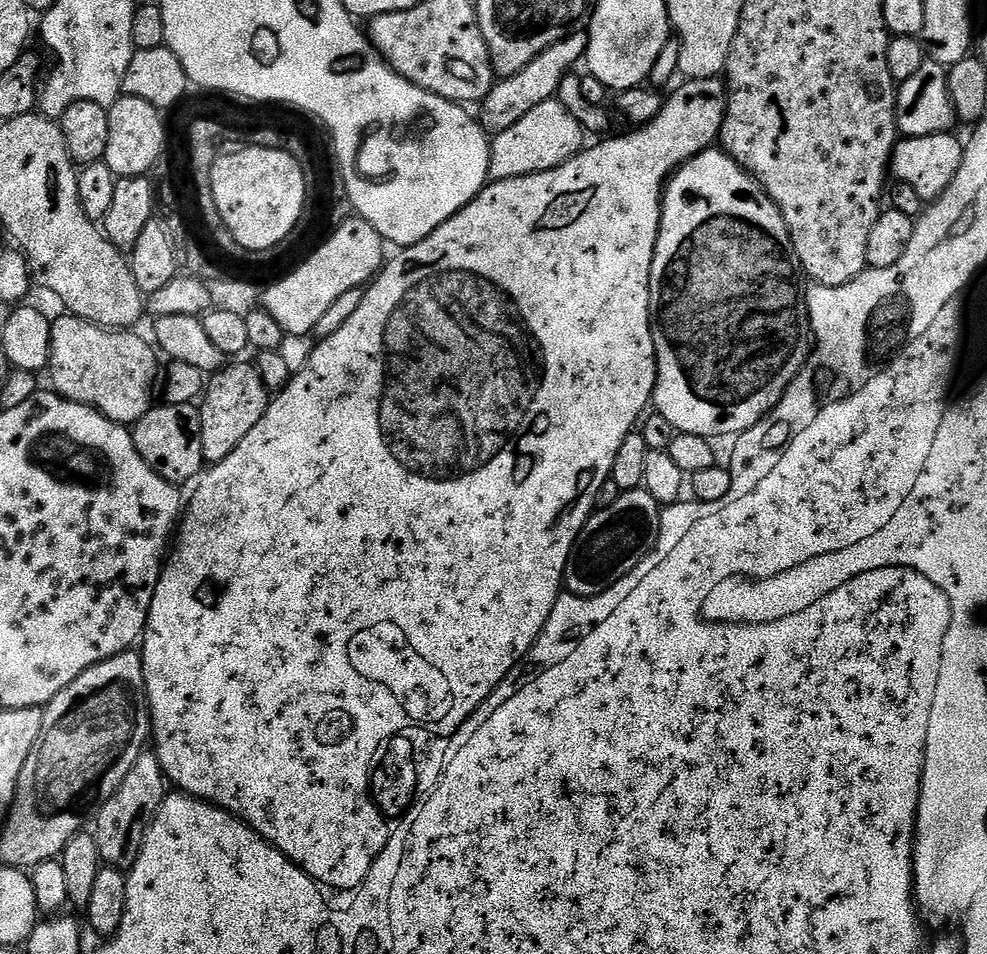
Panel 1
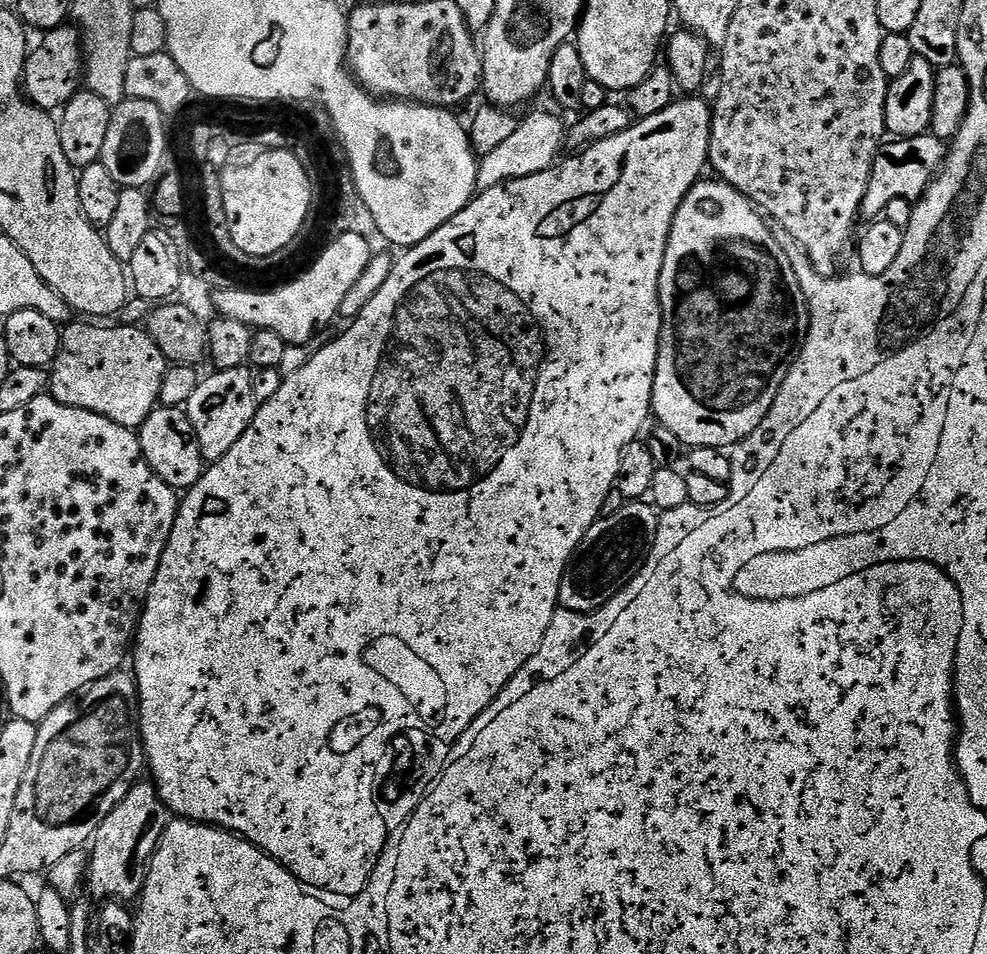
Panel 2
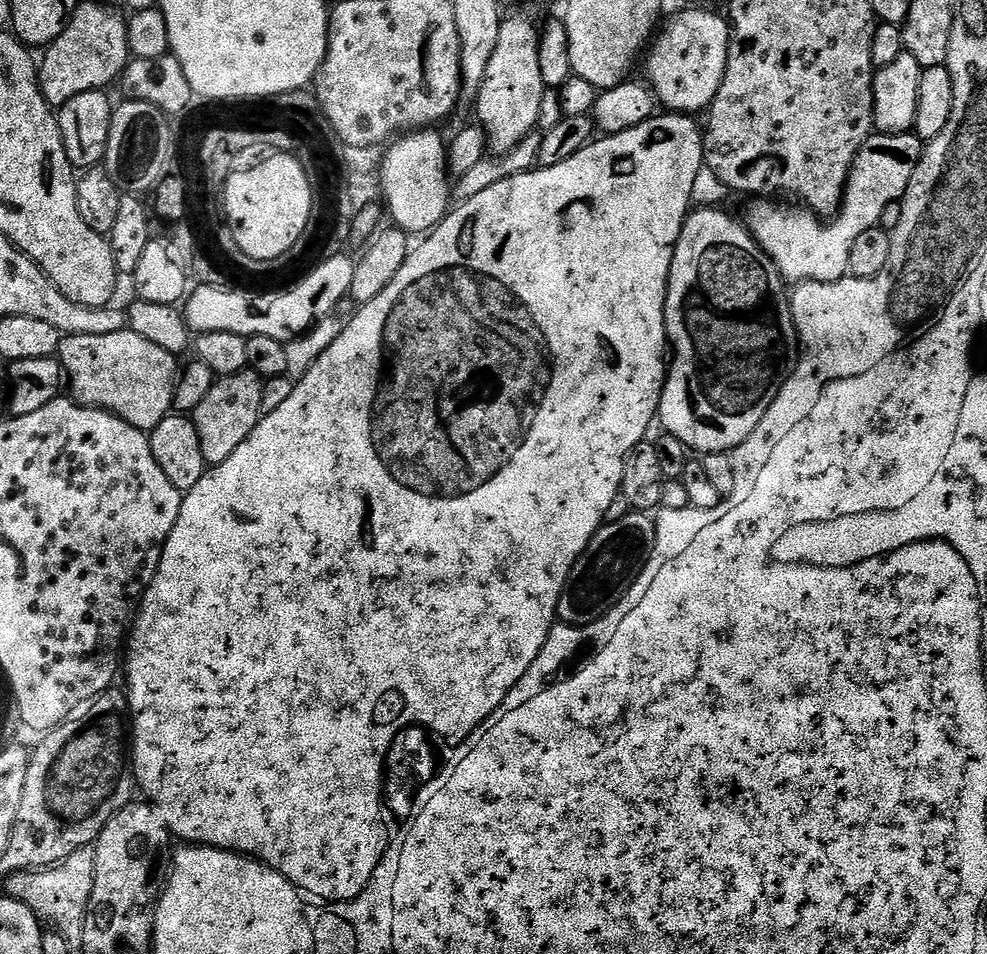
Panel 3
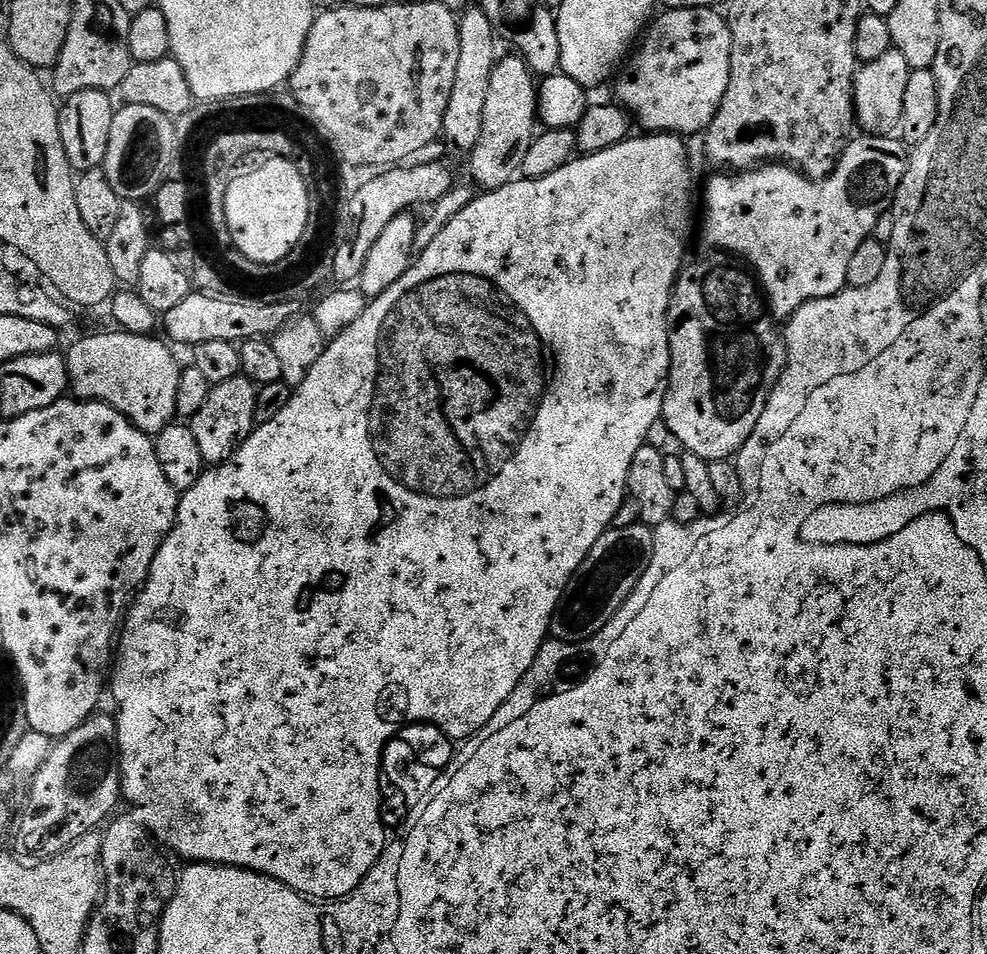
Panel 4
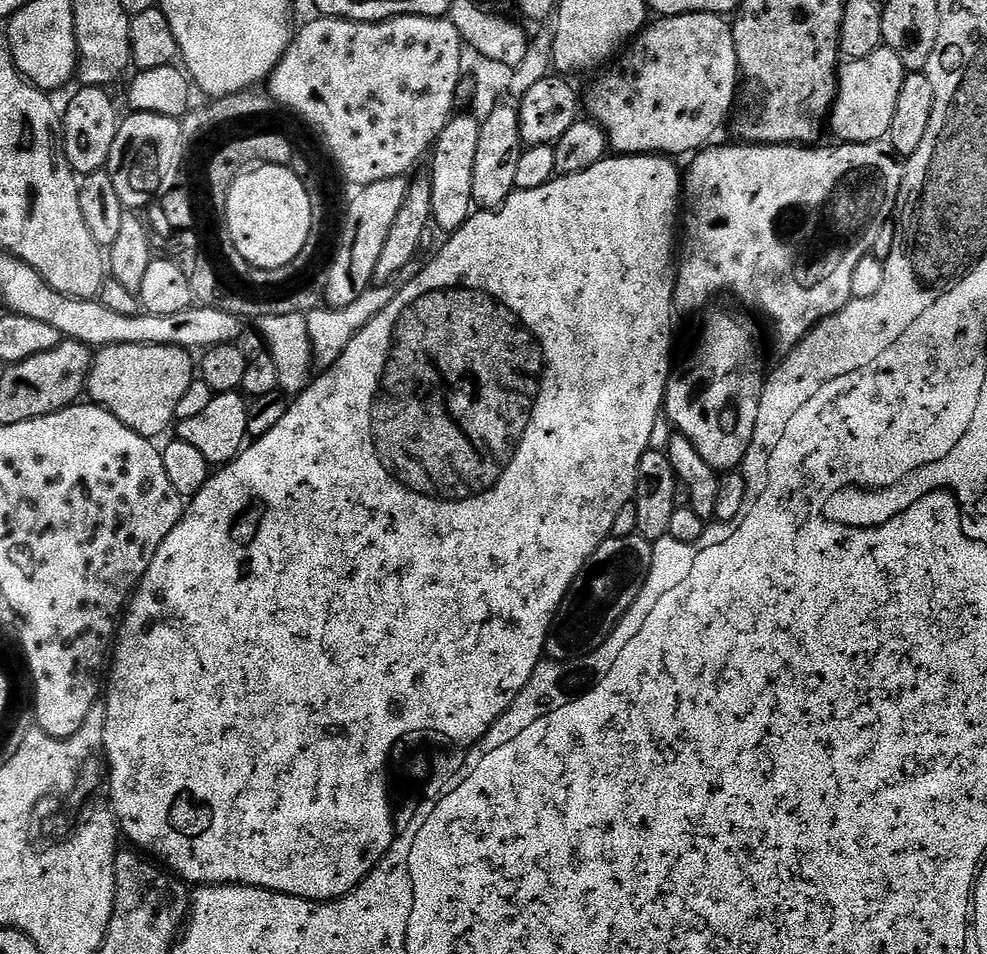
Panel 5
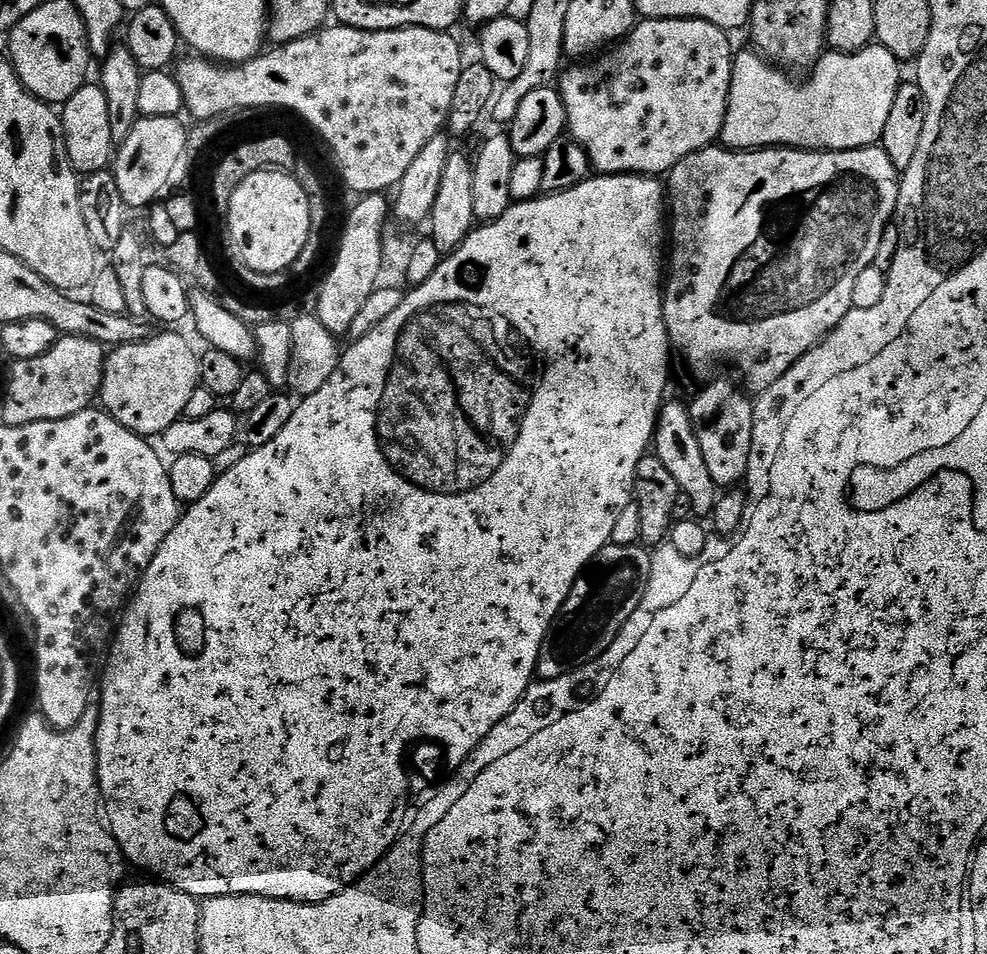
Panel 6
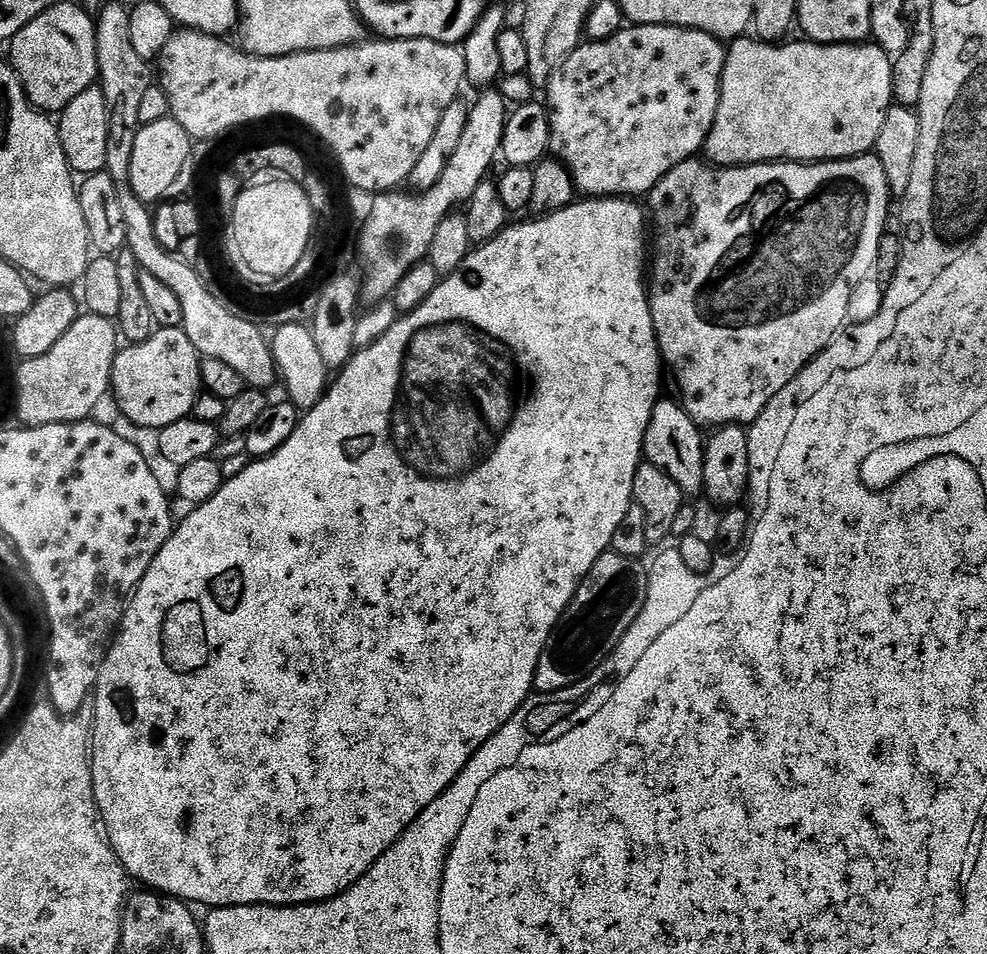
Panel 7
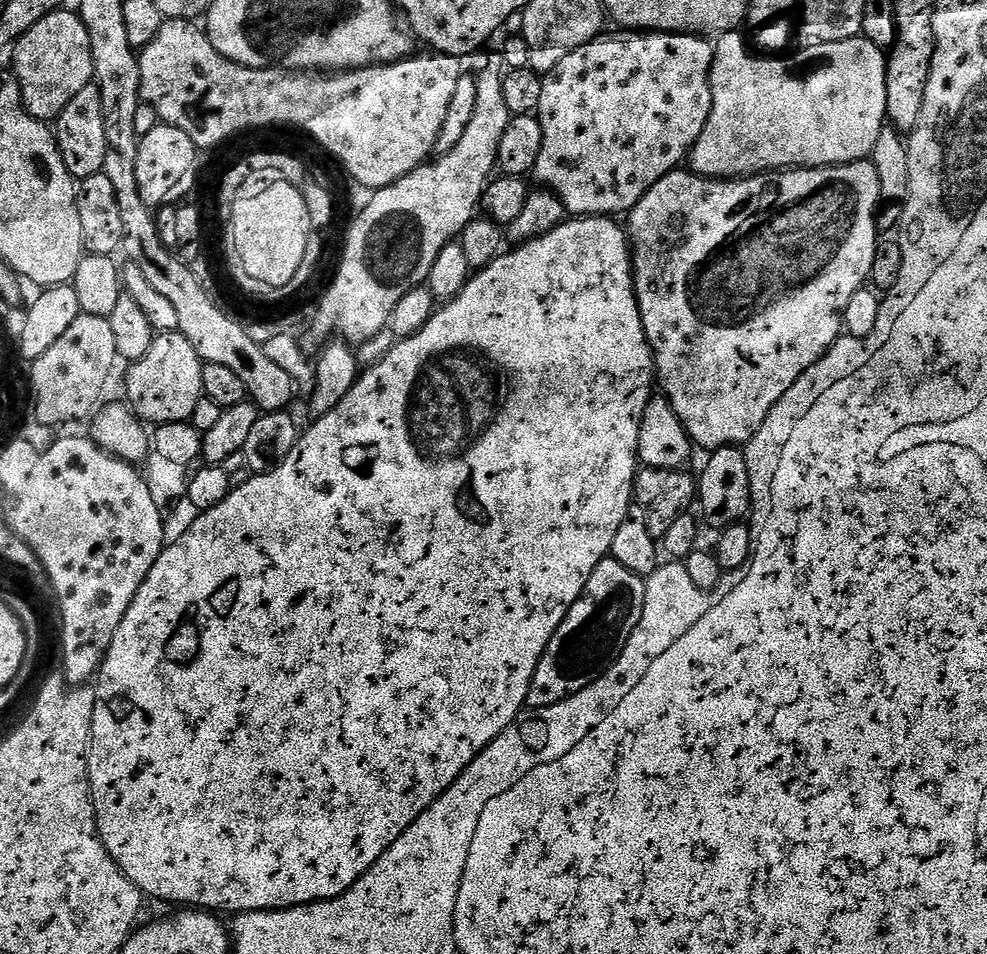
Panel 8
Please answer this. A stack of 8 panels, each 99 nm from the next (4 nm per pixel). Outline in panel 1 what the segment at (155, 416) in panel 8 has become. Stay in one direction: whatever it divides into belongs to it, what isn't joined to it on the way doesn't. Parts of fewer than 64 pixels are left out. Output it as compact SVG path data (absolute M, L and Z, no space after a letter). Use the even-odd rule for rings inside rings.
M63 315L52 320L50 373L56 395L95 408L115 424L135 425L154 404L152 387L158 384L157 349L135 336L135 331L109 330L80 316Z

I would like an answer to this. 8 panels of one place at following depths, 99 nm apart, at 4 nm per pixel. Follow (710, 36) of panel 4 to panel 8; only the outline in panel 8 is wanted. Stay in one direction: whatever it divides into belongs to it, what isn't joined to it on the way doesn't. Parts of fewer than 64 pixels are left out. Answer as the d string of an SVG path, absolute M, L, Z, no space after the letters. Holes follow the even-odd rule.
M625 31L624 36L608 36L601 34L586 45L573 50L566 58L559 62L554 70L543 77L542 100L538 111L538 119L542 126L542 150L538 154L538 162L534 169L537 185L553 192L564 203L565 213L573 217L606 216L620 218L631 213L634 206L638 206L640 199L666 174L677 171L680 164L691 157L698 138L706 126L712 113L712 87L710 74L716 49L711 39L703 36L689 36L682 32L638 32Z

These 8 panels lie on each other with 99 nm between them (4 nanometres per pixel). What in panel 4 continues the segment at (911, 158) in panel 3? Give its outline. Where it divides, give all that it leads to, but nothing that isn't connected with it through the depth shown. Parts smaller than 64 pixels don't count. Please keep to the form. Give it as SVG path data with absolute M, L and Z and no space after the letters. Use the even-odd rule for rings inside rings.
M860 134L848 141L836 169L824 180L811 180L803 172L779 162L769 162L747 172L712 176L704 188L707 247L743 258L758 277L773 317L787 321L806 302L844 291L849 263L858 246L873 235L878 218L893 207L896 191L907 172L909 155L909 149L899 139Z

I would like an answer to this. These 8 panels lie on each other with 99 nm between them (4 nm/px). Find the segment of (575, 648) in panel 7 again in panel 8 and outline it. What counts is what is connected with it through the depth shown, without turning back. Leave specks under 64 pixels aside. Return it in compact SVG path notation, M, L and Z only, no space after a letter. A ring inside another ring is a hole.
M609 558L596 567L594 574L590 574L590 582L586 582L584 593L578 598L578 602L574 602L562 626L558 626L554 638L548 643L544 657L540 659L540 665L528 691L528 698L531 707L534 706L533 709L546 708L550 704L557 704L559 700L563 700L565 696L573 692L581 692L602 675L610 662L615 661L620 654L620 649L625 648L630 642L642 618L644 585L645 581L641 577L636 576L616 559Z

